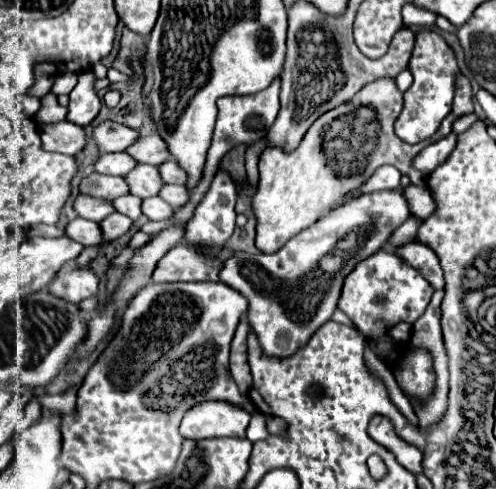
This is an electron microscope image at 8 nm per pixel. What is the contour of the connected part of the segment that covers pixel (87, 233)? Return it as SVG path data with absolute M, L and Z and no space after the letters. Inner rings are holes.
M74 219L66 225L66 235L78 243L82 243L84 247L88 245L100 245L102 243L102 233L98 223L88 221L88 219Z

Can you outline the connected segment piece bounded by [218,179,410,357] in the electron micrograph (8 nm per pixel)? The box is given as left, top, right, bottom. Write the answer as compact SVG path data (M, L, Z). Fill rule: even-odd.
M402 179L402 185L394 191L376 191L352 199L350 203L320 217L276 253L250 255L234 251L232 257L226 259L218 277L248 299L248 321L254 327L266 355L292 355L308 343L322 323L332 317L338 307L344 277L364 257L376 253L394 229L410 217L408 203L402 195L402 189L408 183L410 181Z

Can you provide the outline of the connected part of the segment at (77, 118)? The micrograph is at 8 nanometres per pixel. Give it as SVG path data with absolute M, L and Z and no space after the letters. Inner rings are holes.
M86 71L78 75L78 85L70 93L70 103L68 103L68 121L84 127L88 125L100 111L100 99L92 87L94 73Z

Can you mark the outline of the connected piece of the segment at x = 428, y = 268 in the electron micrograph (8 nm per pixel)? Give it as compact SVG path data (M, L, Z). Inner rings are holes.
M400 245L400 247L394 249L394 253L402 261L406 261L410 267L420 271L434 289L444 289L442 267L438 263L436 253L432 253L430 247L424 247L424 245Z

